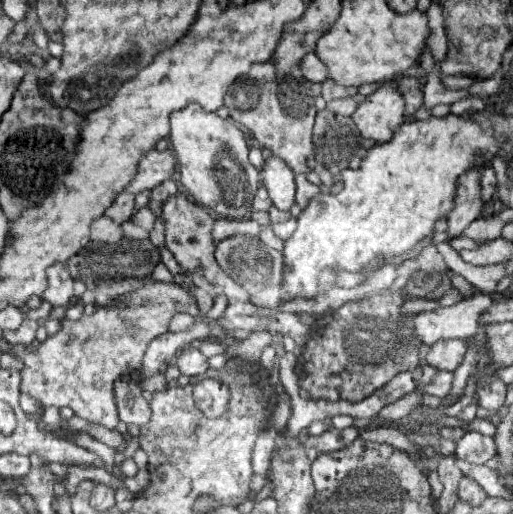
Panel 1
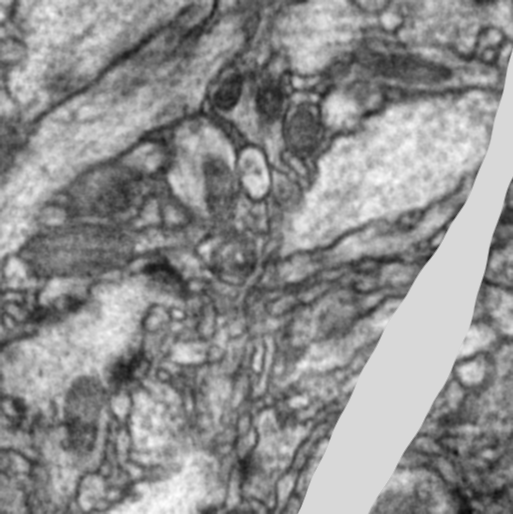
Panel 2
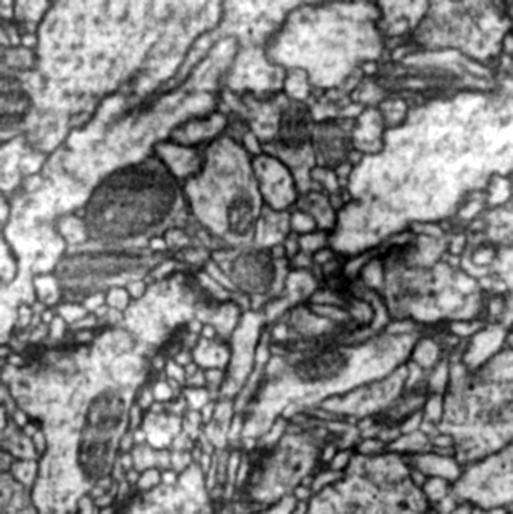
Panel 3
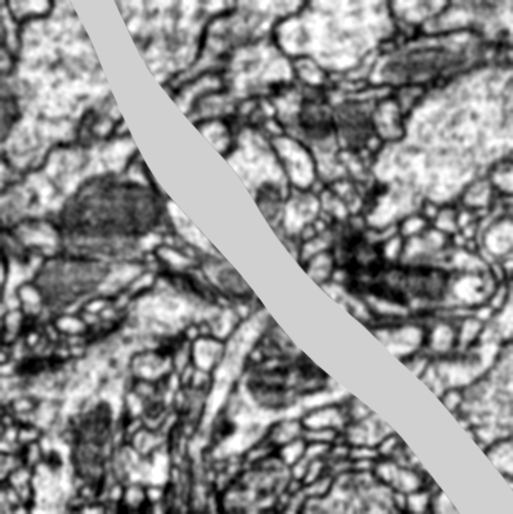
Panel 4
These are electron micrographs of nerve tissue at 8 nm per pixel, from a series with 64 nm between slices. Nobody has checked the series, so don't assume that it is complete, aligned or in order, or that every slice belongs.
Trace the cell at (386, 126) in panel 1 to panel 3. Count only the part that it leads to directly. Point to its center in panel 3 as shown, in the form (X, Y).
(368, 135)

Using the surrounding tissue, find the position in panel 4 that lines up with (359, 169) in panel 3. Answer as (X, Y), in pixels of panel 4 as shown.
(380, 152)

